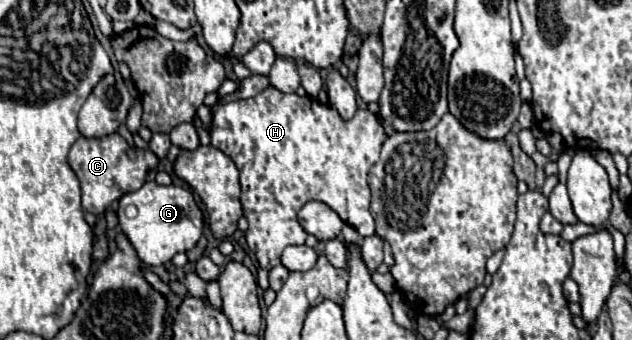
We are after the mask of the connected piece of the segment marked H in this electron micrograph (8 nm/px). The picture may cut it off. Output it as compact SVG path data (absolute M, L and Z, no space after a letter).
M268 85L256 97L236 99L226 105L214 105L214 123L212 123L212 145L226 153L240 171L242 183L242 207L244 217L250 227L246 231L248 247L254 251L262 269L270 271L280 263L280 255L288 245L302 245L306 241L306 231L298 225L298 211L308 201L326 201L344 223L356 227L364 237L374 235L374 219L370 215L370 189L366 175L370 167L380 157L382 141L386 139L384 127L368 109L358 109L356 115L348 121L342 119L334 107L322 105L312 97L300 97L296 93L282 93L276 87Z

